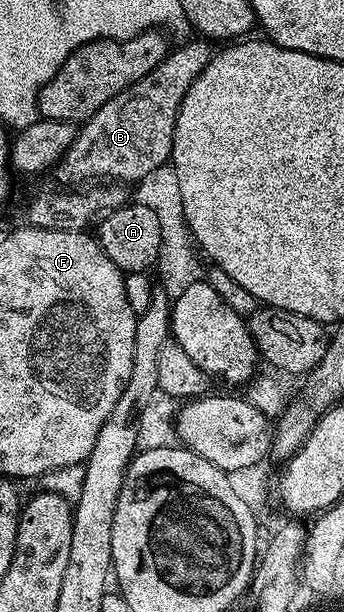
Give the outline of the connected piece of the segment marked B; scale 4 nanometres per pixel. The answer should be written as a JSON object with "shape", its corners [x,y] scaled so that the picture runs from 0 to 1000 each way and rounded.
{"shape":[[[570,65],[494,82],[416,129],[317,162],[227,209],[206,240],[157,271],[169,304],[230,306],[285,296],[395,299],[500,258],[509,194],[532,157],[619,88],[599,65]]]}

